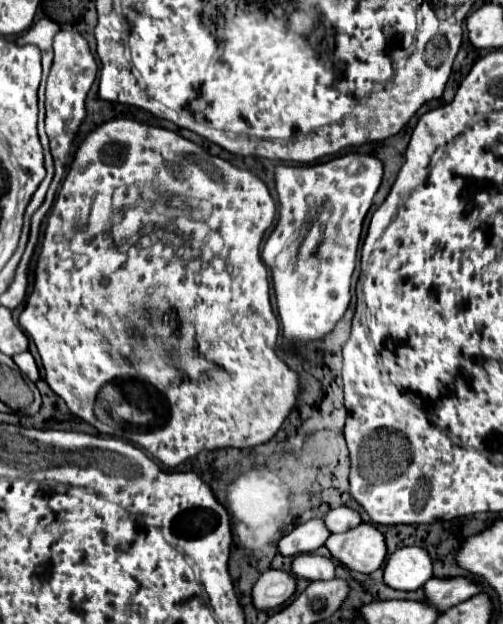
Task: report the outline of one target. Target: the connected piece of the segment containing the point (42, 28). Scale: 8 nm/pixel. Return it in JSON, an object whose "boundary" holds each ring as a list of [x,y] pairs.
{"boundary":[[[42,18],[42,20],[34,22],[24,34],[20,34],[16,38],[16,44],[36,44],[42,54],[52,54],[52,40],[58,30],[60,28],[56,22]]]}

